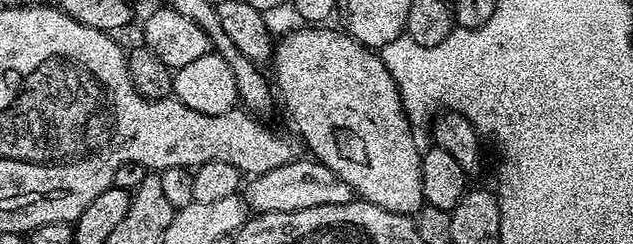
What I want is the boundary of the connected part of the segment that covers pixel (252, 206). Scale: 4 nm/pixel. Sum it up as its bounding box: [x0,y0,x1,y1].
[241,156,353,214]

